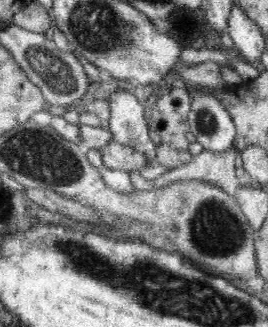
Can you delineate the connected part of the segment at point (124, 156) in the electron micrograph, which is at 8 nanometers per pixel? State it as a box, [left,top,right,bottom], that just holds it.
[100,141,147,172]

